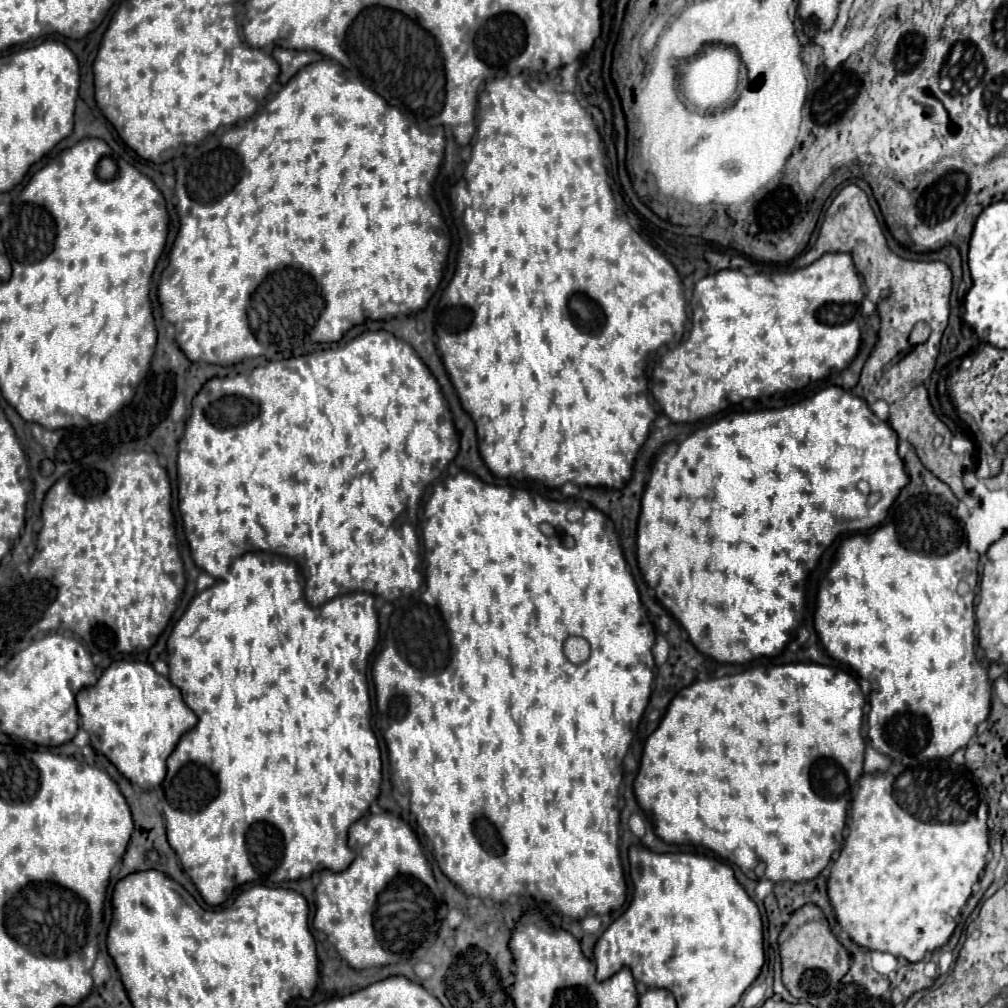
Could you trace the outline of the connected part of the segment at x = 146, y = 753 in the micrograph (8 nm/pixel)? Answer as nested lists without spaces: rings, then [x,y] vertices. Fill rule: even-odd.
[[[112,662],[102,678],[76,696],[82,728],[100,744],[102,754],[136,786],[156,788],[166,776],[166,758],[178,740],[194,728],[196,714],[184,704],[180,690],[144,662]]]

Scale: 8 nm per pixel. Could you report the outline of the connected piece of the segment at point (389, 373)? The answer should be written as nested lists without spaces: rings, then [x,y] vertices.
[[[365,330],[360,336],[332,343],[327,349],[315,350],[308,356],[280,361],[258,357],[231,367],[235,369],[228,376],[212,378],[196,394],[192,400],[192,416],[186,422],[184,436],[178,444],[178,500],[194,562],[216,580],[222,580],[222,576],[230,572],[230,560],[242,556],[242,552],[264,550],[288,556],[298,562],[306,576],[306,600],[312,608],[320,608],[332,598],[350,592],[368,592],[384,596],[390,602],[402,596],[412,596],[422,586],[420,542],[416,532],[420,500],[460,450],[460,432],[454,426],[448,402],[418,352],[390,332]]]

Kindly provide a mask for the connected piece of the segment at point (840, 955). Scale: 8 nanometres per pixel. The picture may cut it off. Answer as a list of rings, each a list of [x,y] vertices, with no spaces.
[[[806,904],[792,914],[790,922],[780,932],[778,944],[782,956],[782,982],[798,1000],[824,996],[830,988],[838,986],[838,982],[850,970],[852,958],[848,950],[836,940],[828,926],[828,920],[816,904]]]

